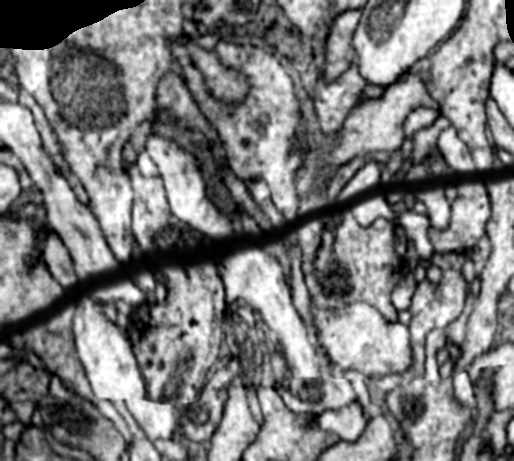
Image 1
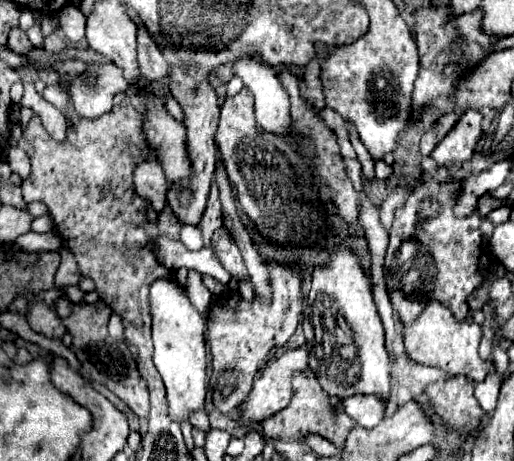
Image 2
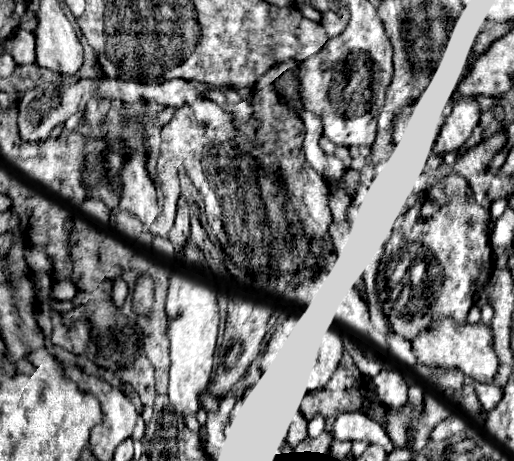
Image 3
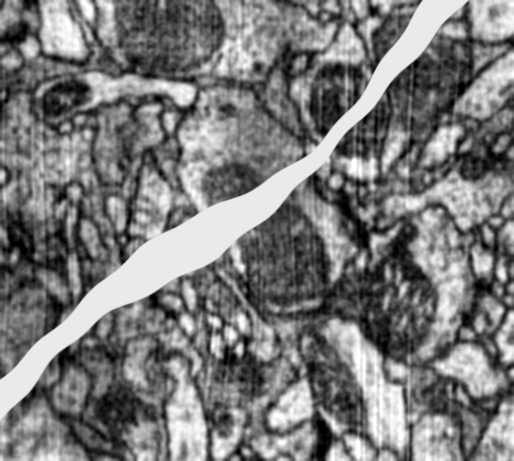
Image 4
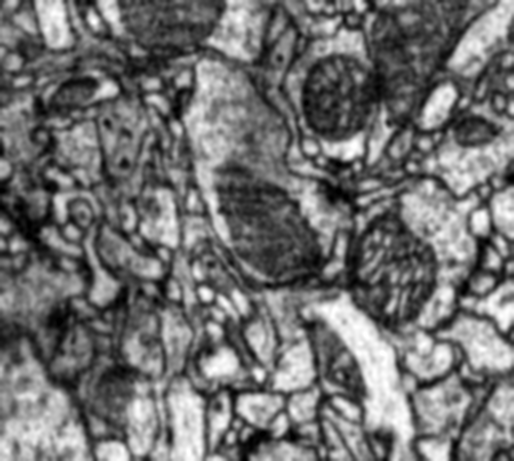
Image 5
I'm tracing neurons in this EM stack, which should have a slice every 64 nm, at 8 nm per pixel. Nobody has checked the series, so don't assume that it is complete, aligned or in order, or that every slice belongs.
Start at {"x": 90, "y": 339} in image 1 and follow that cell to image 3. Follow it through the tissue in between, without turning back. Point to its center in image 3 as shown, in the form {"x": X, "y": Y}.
{"x": 195, "y": 329}

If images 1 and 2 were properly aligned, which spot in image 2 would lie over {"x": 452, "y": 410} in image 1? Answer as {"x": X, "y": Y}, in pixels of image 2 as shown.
{"x": 476, "y": 409}

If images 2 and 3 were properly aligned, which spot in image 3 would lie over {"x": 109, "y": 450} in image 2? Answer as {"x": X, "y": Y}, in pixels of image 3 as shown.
{"x": 115, "y": 437}

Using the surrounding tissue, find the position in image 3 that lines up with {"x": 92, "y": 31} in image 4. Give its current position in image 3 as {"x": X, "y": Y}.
{"x": 84, "y": 31}

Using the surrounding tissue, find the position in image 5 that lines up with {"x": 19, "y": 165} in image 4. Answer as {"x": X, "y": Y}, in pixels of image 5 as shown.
{"x": 22, "y": 158}

